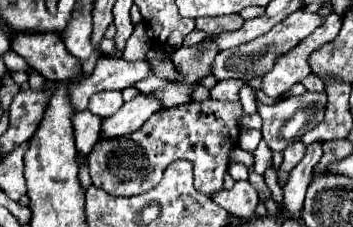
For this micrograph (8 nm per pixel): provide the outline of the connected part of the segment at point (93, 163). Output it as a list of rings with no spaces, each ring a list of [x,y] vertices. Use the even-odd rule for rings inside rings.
[[[212,98],[204,102],[192,100],[152,114],[144,126],[130,136],[120,140],[98,140],[88,158],[92,184],[112,196],[136,196],[152,190],[174,160],[188,160],[194,166],[194,188],[210,196],[222,190],[224,172],[230,166],[228,154],[238,146],[240,112],[240,102],[218,102]],[[230,132],[234,132],[234,138]]]

